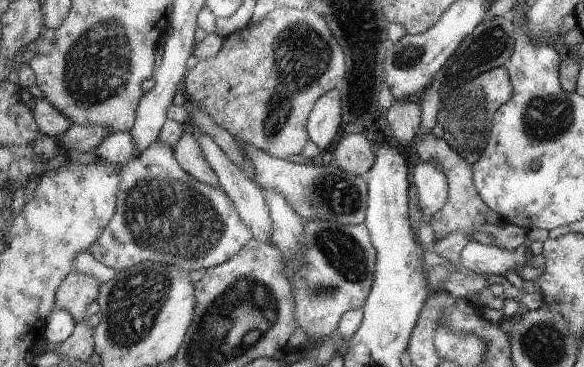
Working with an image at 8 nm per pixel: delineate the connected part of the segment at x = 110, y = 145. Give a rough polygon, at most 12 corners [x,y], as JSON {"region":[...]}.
{"region":[[130,132],[106,137],[97,149],[104,163],[126,163],[141,153]]}

